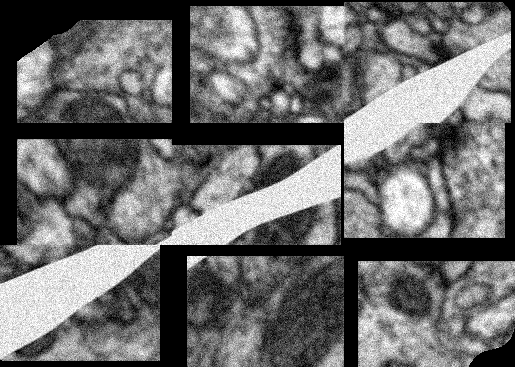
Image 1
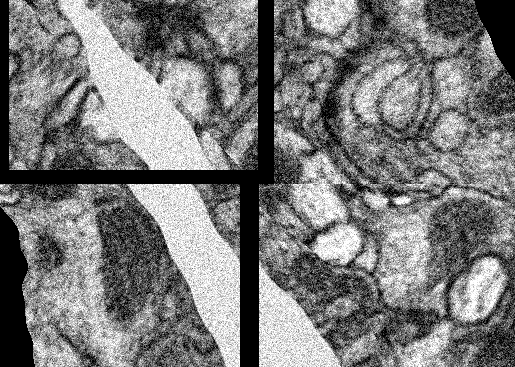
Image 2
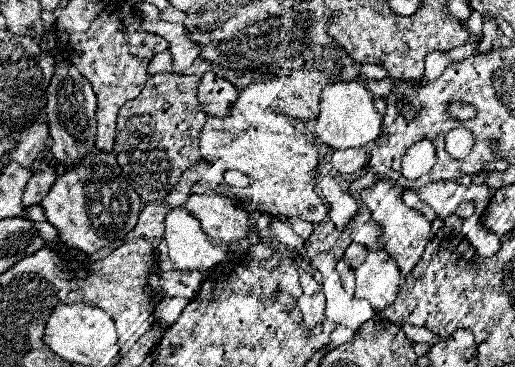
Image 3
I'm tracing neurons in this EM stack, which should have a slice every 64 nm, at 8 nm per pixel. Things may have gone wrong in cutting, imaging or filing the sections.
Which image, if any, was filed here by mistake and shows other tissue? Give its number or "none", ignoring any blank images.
none

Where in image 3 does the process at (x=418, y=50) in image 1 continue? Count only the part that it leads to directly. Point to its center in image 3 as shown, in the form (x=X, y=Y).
(x=445, y=197)

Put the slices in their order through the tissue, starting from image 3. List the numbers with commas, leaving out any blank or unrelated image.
3, 2, 1

